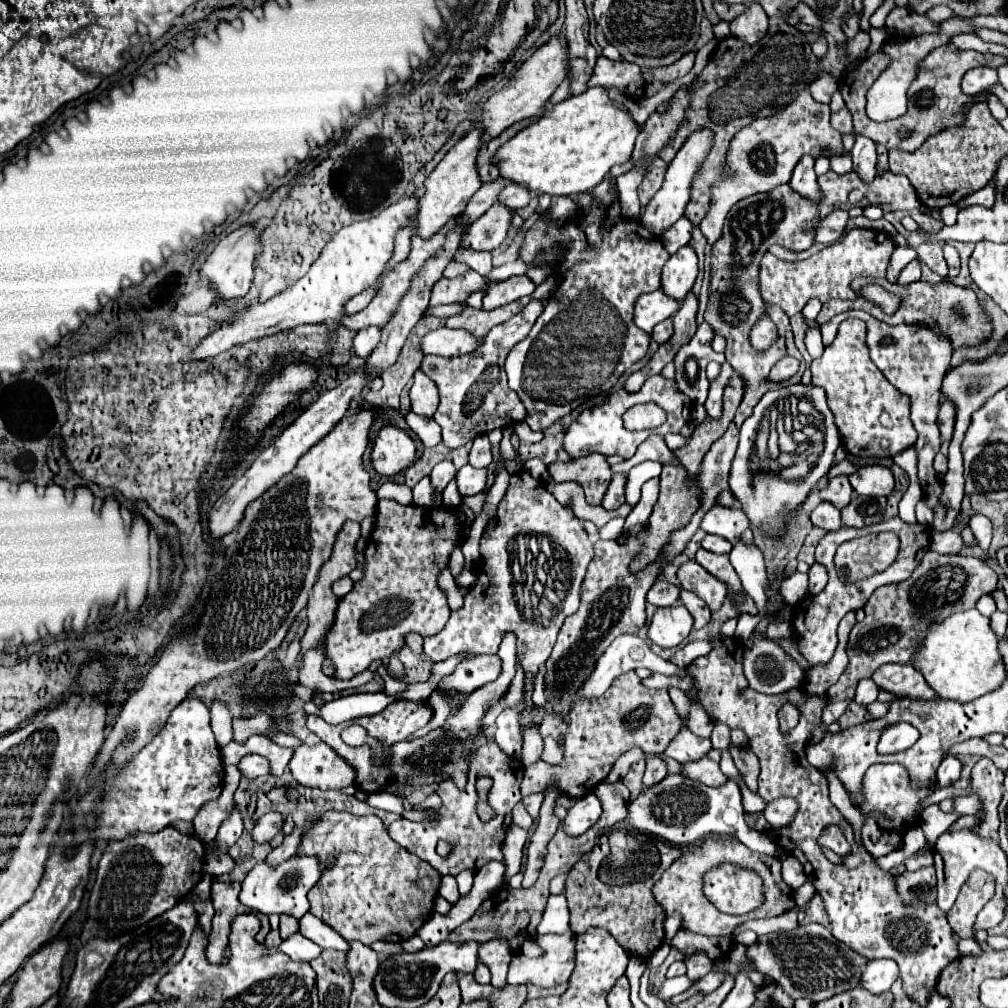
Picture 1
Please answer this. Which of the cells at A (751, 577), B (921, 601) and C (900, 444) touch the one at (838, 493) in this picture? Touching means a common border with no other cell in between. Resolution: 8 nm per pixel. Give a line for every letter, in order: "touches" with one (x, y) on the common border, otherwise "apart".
A: apart
B: apart
C: apart

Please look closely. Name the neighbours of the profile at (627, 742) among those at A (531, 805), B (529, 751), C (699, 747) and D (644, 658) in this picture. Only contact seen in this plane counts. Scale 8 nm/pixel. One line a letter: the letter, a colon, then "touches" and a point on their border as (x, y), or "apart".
A: touches (532, 793)
B: touches (531, 762)
C: touches (670, 739)
D: touches (607, 688)

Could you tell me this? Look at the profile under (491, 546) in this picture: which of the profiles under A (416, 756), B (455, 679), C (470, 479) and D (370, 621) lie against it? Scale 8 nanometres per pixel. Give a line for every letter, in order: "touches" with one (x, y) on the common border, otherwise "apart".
A: touches (515, 643)
B: touches (480, 653)
C: apart
D: touches (441, 628)

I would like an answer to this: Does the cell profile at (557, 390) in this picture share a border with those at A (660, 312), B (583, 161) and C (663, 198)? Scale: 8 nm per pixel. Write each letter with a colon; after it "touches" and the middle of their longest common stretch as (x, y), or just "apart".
A: touches (633, 312)
B: touches (581, 192)
C: touches (648, 229)

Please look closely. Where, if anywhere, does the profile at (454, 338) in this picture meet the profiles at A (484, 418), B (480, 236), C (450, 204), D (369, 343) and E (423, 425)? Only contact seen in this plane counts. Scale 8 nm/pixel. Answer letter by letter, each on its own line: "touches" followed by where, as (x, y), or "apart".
A: touches (454, 356)
B: apart
C: apart
D: apart
E: apart

